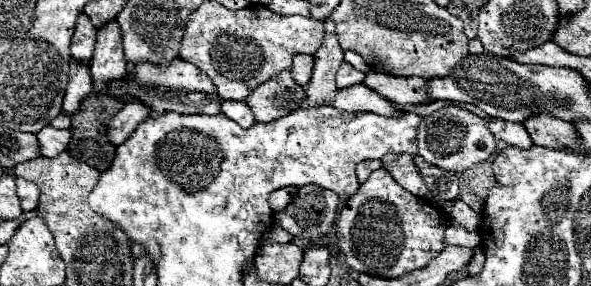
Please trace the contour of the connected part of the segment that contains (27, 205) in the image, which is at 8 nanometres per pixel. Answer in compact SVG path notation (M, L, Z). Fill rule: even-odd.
M16 179L16 187L18 187L18 197L20 197L20 207L24 213L30 213L36 209L38 205L38 187L26 179Z

